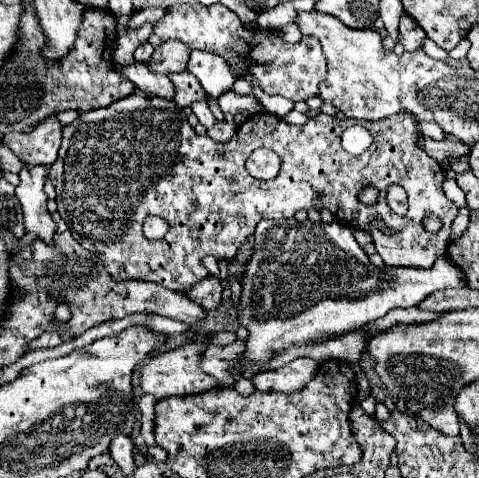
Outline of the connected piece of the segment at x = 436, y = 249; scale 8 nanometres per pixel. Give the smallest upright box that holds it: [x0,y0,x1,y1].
[48,91,458,293]

